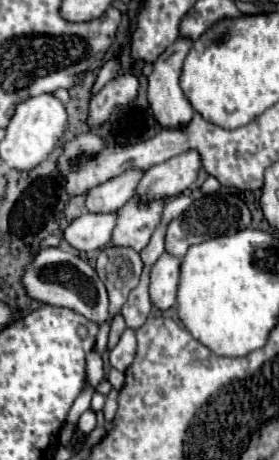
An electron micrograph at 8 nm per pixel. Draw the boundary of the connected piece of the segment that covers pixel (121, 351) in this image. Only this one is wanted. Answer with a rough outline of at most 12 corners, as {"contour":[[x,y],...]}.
{"contour":[[125,329],[109,351],[111,367],[125,371],[135,359],[135,333]]}

